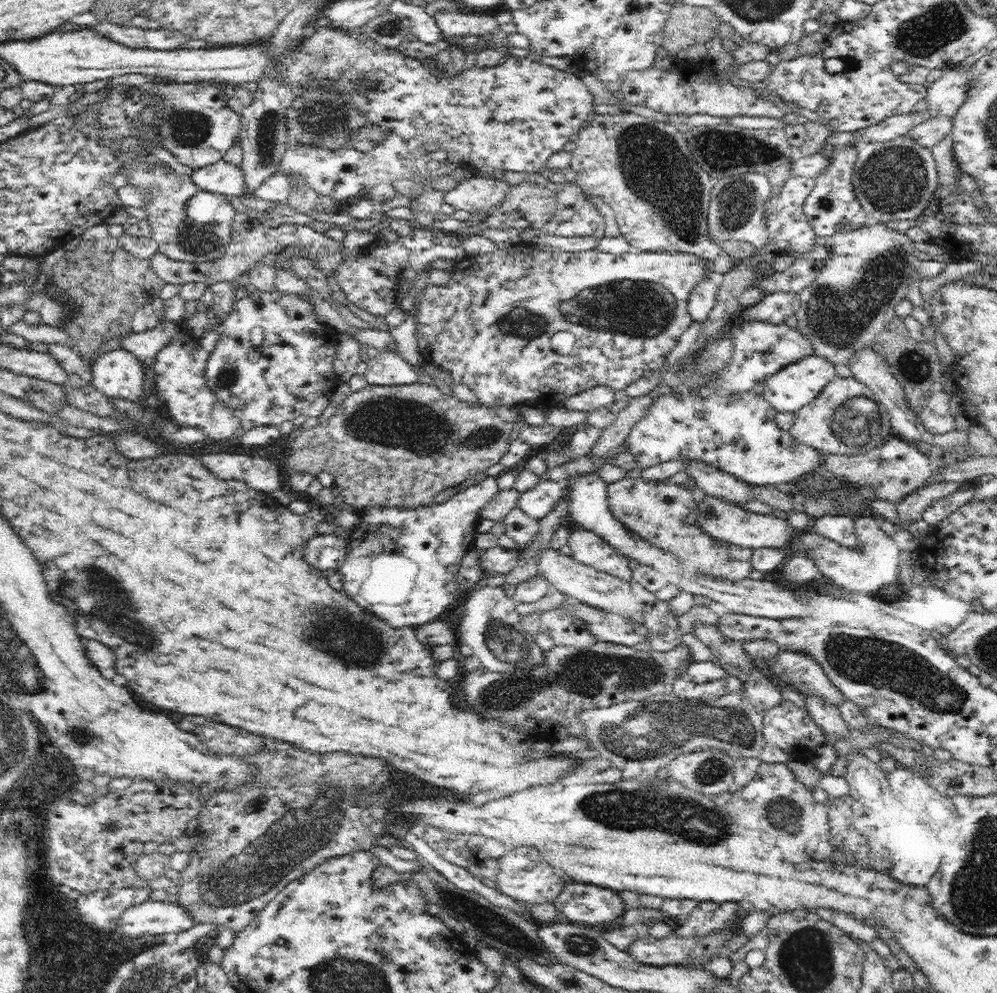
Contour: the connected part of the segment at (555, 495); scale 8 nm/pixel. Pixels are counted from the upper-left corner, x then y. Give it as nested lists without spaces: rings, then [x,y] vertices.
[[[542,480],[534,489],[521,494],[519,507],[528,517],[536,521],[543,520],[565,496],[562,483],[554,480]]]

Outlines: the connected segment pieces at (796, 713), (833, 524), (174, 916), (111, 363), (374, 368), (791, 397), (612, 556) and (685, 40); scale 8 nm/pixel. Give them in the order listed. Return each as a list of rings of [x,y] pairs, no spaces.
[[[788,700],[764,711],[763,733],[768,744],[777,744],[789,758],[797,761],[810,760],[814,748],[823,743],[825,734],[805,709]]]
[[[851,514],[846,516],[822,516],[814,520],[812,531],[839,542],[848,548],[857,546],[856,533],[854,533],[854,519]]]
[[[152,899],[133,905],[120,916],[120,930],[132,936],[162,936],[172,938],[179,932],[190,930],[199,923],[190,909],[169,901]]]
[[[119,347],[91,361],[89,381],[110,399],[139,400],[143,392],[143,365],[128,350]]]
[[[387,349],[368,359],[364,374],[368,383],[374,385],[401,385],[418,381],[418,369],[406,362],[400,354]]]
[[[814,354],[805,356],[792,364],[787,364],[782,370],[763,381],[763,397],[777,412],[795,413],[804,405],[811,403],[828,382],[836,378],[835,364]]]
[[[577,525],[572,526],[573,532],[568,538],[567,546],[572,549],[571,558],[574,561],[593,567],[600,574],[616,576],[624,582],[633,580],[632,560],[618,553],[594,532]]]
[[[677,3],[672,5],[665,23],[662,47],[671,57],[676,57],[677,53],[695,44],[709,45],[710,40],[718,36],[716,30],[720,24],[720,18],[706,6]]]

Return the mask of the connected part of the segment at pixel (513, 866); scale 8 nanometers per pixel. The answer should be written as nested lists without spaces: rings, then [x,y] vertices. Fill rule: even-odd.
[[[504,854],[500,872],[496,878],[498,890],[520,902],[544,904],[554,902],[564,890],[566,882],[560,876],[552,876],[548,868],[536,868],[526,858]]]

